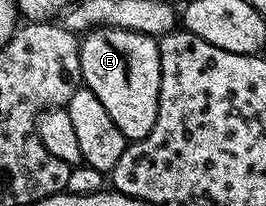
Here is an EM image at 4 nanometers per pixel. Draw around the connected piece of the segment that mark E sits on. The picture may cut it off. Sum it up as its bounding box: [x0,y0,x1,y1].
[80,28,160,142]

